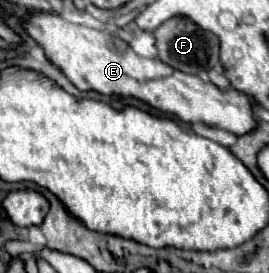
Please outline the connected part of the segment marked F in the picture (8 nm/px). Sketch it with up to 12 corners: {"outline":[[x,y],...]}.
{"outline":[[187,17],[153,31],[157,57],[201,73],[219,63],[219,39]]}

